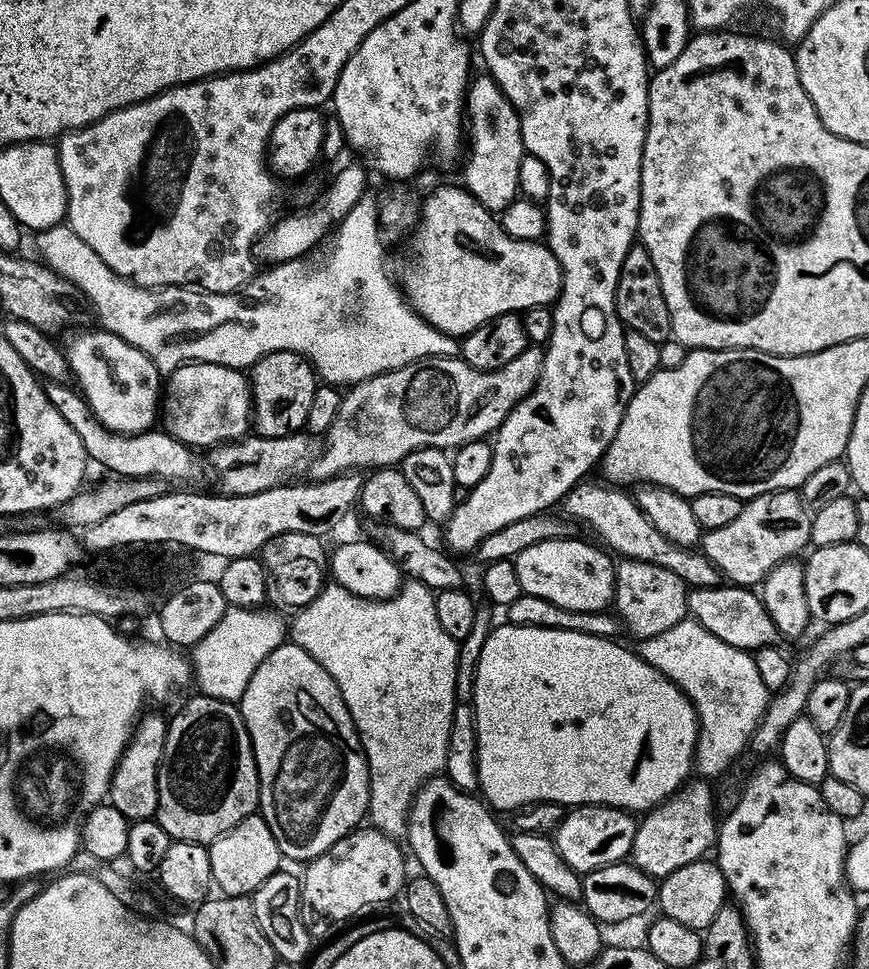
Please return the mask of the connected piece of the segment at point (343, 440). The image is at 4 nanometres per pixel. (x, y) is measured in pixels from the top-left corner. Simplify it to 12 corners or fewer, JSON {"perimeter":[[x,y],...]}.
{"perimeter":[[544,353],[427,356],[343,393],[311,479],[491,437]]}

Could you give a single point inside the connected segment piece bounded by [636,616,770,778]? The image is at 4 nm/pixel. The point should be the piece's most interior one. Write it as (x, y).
(723, 683)

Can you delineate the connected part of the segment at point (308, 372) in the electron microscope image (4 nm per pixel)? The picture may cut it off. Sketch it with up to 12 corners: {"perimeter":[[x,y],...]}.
{"perimeter":[[297,352],[250,369],[255,435],[307,425],[316,369]]}

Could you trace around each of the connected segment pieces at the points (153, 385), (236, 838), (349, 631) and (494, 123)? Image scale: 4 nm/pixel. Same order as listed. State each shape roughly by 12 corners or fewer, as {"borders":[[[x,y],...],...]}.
{"borders":[[[94,328],[65,347],[69,373],[104,426],[158,420],[162,374]],[[253,814],[207,845],[212,883],[251,896],[282,857]],[[414,579],[338,583],[290,620],[368,759],[371,827],[405,835],[443,773],[460,644]],[[487,74],[469,83],[463,187],[493,214],[516,199],[520,115]]]}

